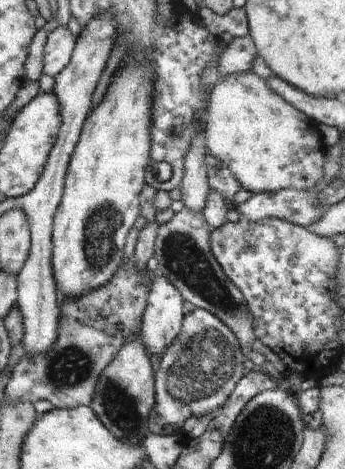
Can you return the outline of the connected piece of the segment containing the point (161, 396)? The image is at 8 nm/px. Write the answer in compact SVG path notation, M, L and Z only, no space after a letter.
M197 308L185 315L181 333L165 349L154 375L154 405L147 427L150 433L178 433L187 419L223 408L239 381L248 373L237 337L211 313Z

